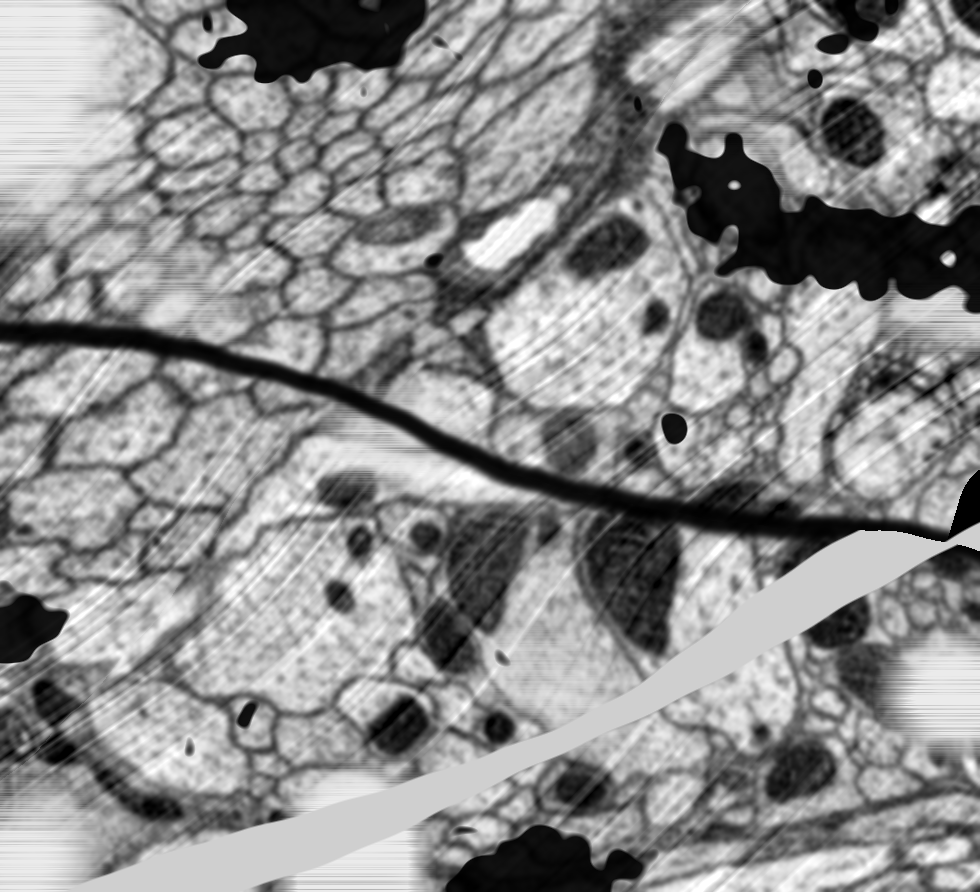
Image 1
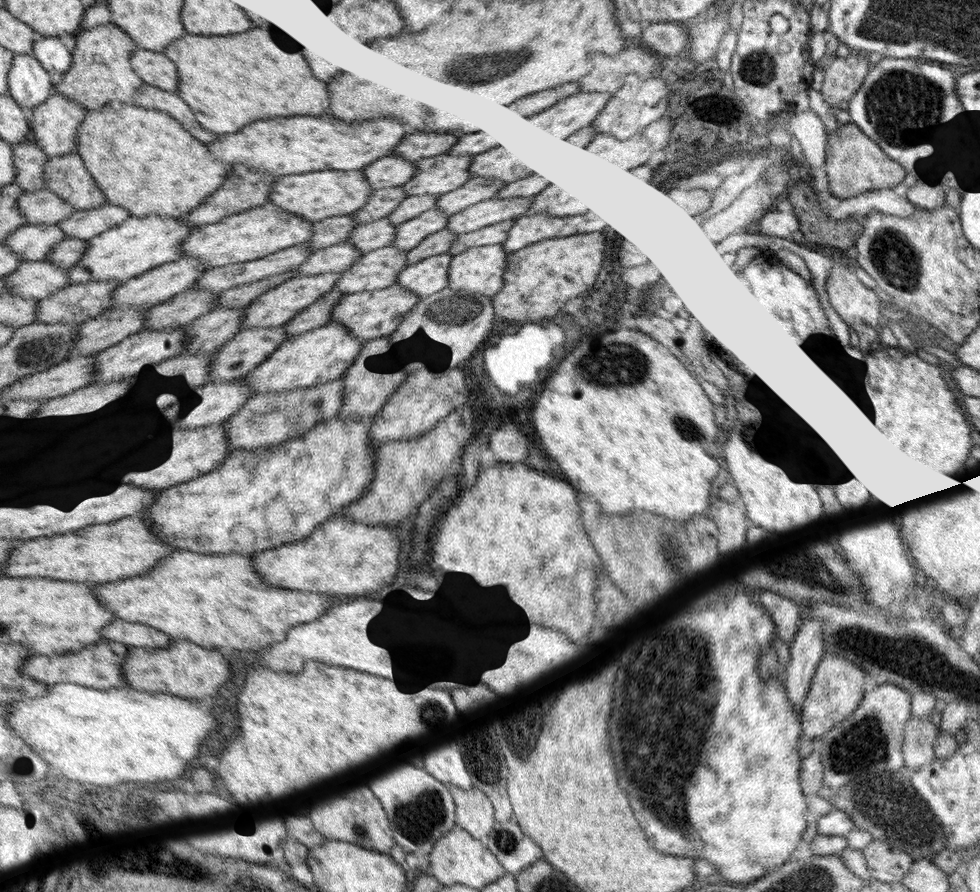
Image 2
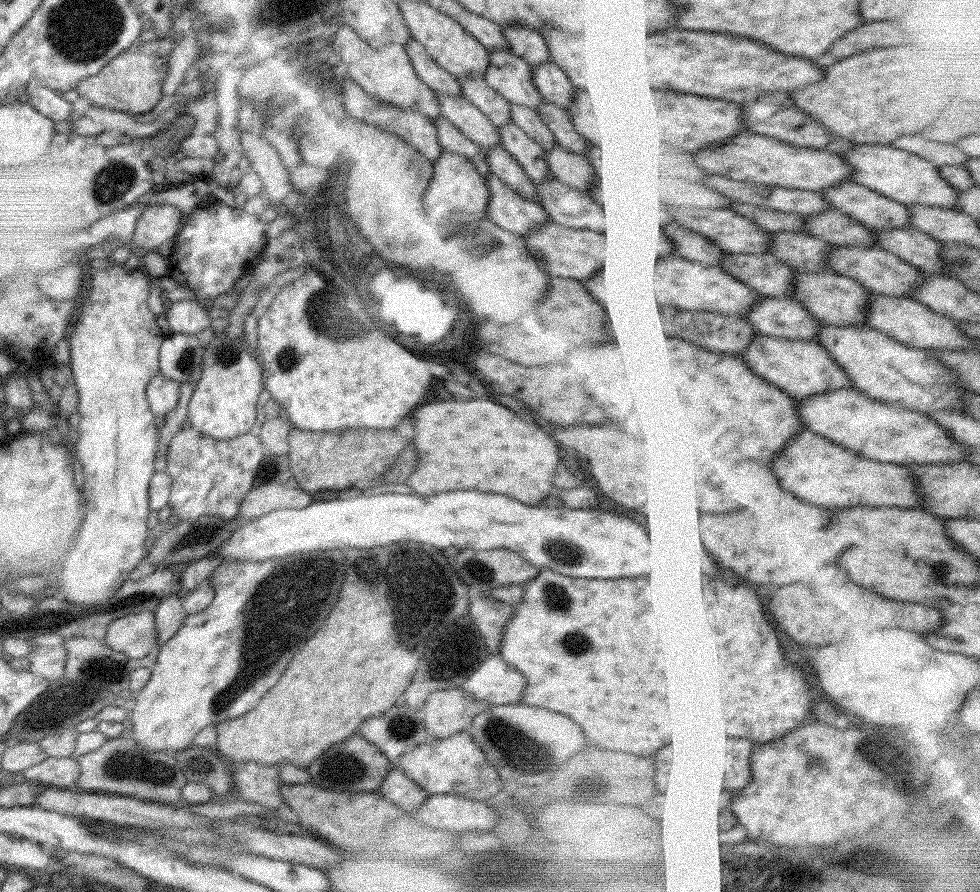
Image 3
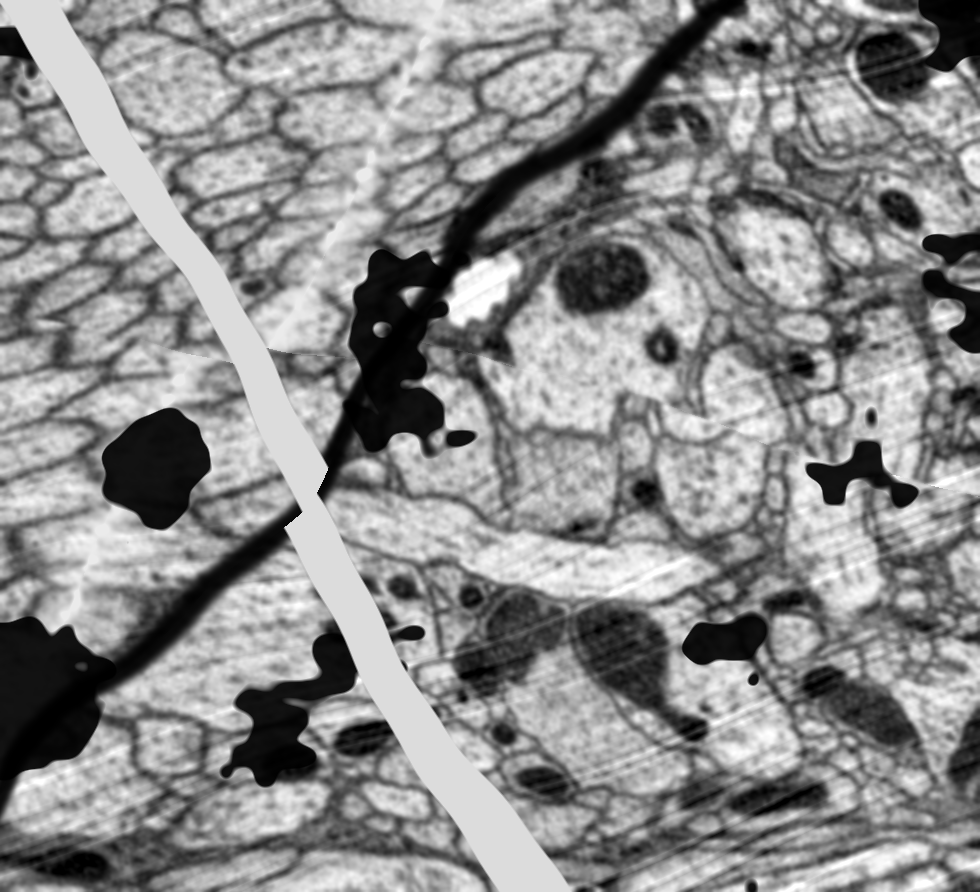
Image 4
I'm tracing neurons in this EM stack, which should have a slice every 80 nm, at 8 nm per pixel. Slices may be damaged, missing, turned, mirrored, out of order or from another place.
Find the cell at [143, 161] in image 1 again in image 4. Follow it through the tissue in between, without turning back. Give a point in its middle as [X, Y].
[128, 242]

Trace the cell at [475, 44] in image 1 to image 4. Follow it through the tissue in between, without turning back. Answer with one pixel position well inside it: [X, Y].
[558, 117]

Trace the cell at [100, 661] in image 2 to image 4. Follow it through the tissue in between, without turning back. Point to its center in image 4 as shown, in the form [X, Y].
[10, 605]

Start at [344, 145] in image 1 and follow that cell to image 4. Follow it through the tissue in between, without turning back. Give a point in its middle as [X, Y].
[405, 187]

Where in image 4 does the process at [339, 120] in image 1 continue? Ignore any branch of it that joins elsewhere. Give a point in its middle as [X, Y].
[417, 148]

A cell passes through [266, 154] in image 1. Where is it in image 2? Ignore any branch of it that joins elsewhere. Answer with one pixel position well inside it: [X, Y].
[331, 231]

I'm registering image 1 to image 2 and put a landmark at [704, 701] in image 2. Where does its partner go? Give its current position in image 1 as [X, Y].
[659, 542]

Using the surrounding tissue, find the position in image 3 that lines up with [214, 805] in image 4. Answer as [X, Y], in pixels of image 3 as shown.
[647, 826]

